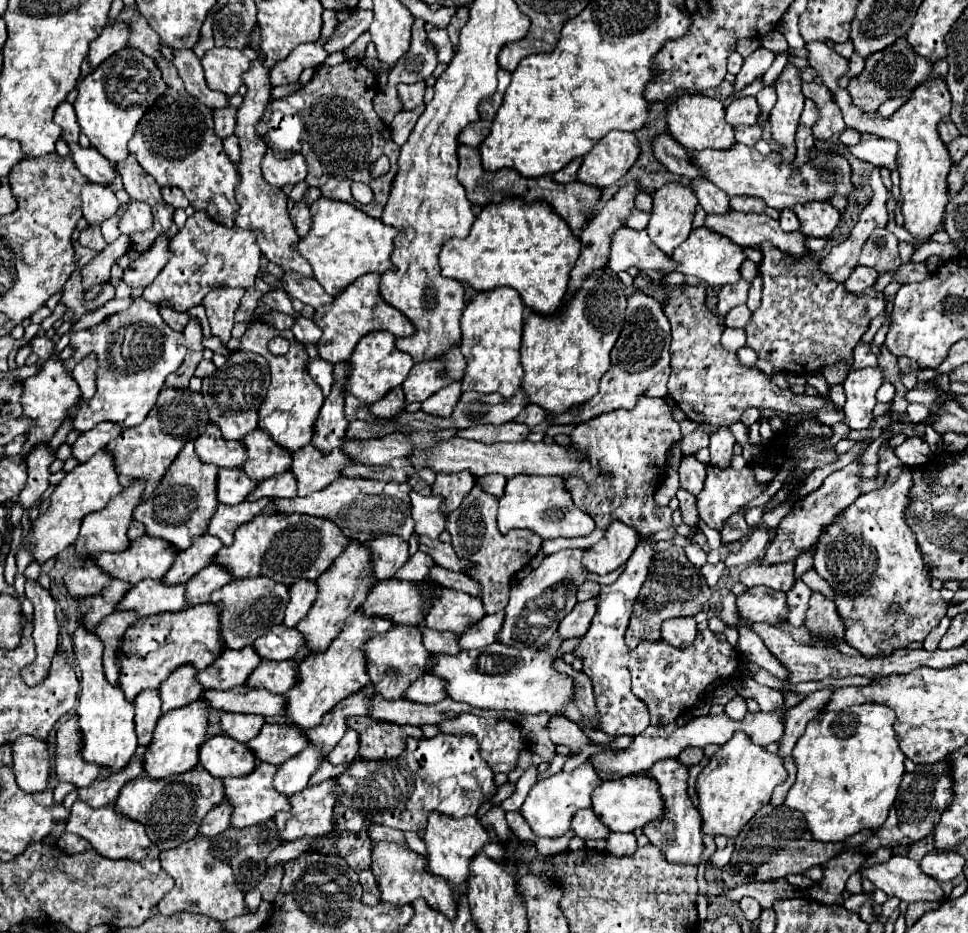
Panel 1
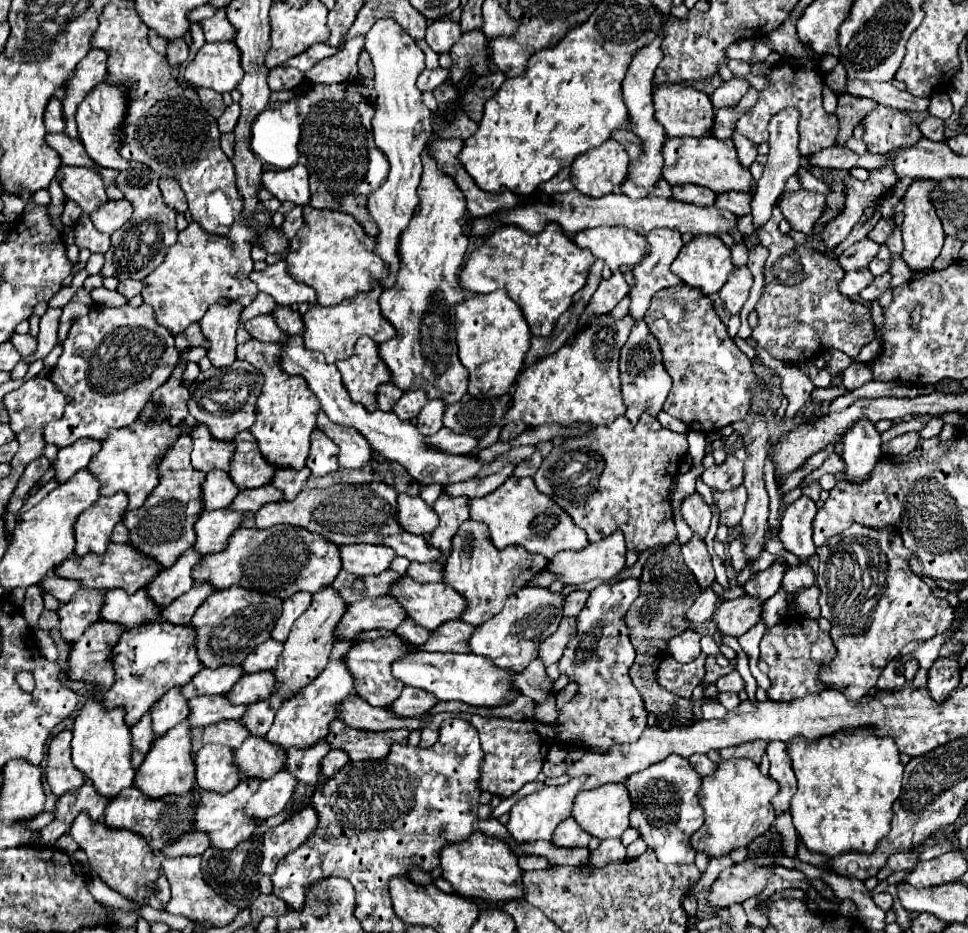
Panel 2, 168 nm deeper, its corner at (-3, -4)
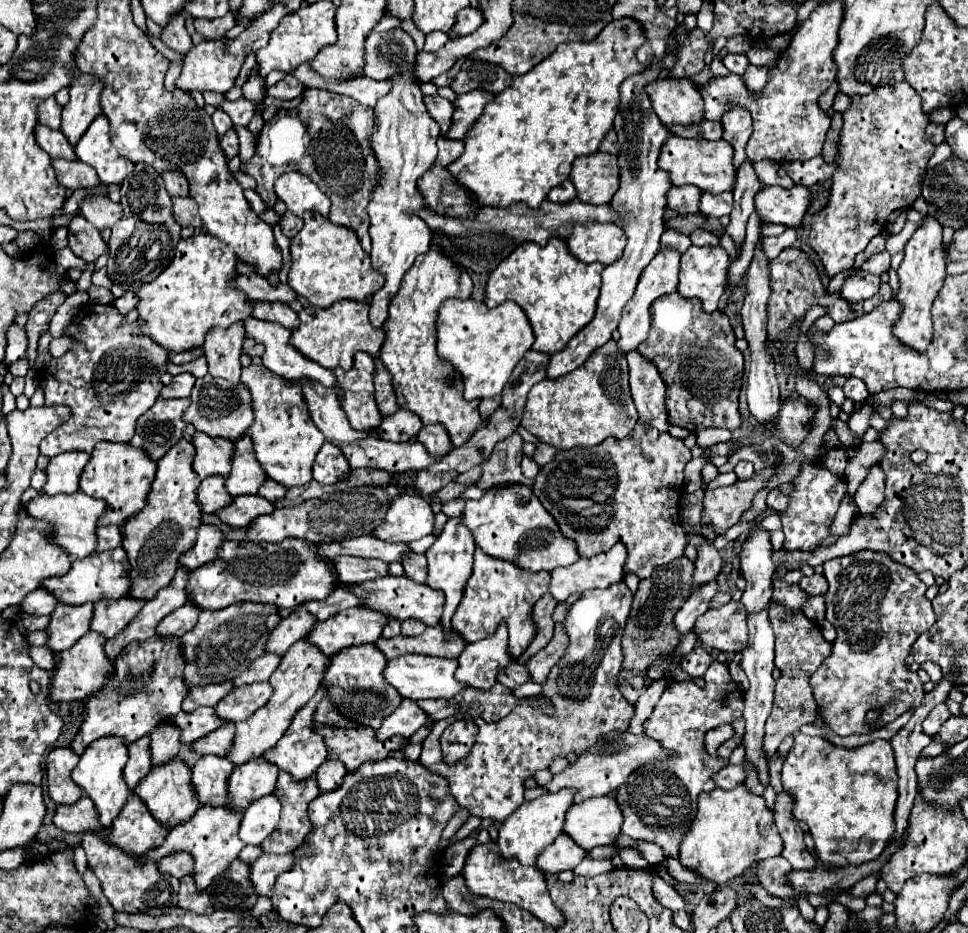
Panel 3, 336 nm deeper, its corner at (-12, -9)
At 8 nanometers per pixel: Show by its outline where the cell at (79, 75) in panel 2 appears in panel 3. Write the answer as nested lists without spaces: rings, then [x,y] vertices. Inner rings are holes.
[[[79,75],[71,85],[71,99],[63,107],[61,131],[71,145],[77,145],[91,121],[101,113],[101,79],[95,75]]]

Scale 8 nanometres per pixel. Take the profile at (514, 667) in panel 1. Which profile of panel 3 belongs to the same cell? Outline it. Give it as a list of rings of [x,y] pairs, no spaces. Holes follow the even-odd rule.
[[[401,655],[397,659],[389,659],[385,667],[385,679],[391,683],[401,697],[409,699],[451,699],[453,695],[459,695],[465,691],[465,683],[457,683],[455,679],[457,661],[455,659],[441,659],[441,657],[429,657],[429,655]]]

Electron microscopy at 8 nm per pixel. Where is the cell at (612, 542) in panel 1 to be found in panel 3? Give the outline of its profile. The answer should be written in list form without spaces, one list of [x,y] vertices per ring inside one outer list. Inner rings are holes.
[[[617,543],[607,553],[579,559],[569,567],[557,567],[551,573],[549,593],[557,601],[565,601],[573,593],[605,589],[611,583],[619,583],[625,575],[625,555],[625,545]]]

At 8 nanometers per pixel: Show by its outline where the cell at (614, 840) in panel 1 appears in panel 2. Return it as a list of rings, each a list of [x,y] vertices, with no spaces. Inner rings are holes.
[[[614,838],[614,840],[602,840],[602,844],[590,852],[588,866],[604,868],[606,864],[624,862],[624,860],[626,860],[626,846],[622,846],[622,842]]]

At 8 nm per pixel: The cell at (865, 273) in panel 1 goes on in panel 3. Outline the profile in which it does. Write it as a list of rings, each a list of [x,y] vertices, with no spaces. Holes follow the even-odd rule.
[[[855,271],[853,275],[849,275],[841,287],[841,297],[849,303],[857,303],[857,301],[865,301],[869,297],[873,297],[881,287],[881,279],[877,275],[865,273],[865,271]]]

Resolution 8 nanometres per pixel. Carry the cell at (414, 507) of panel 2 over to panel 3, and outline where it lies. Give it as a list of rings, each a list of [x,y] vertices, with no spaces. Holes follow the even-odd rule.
[[[397,495],[391,501],[385,523],[377,529],[377,537],[383,541],[415,541],[433,533],[435,515],[431,505],[421,495]]]

